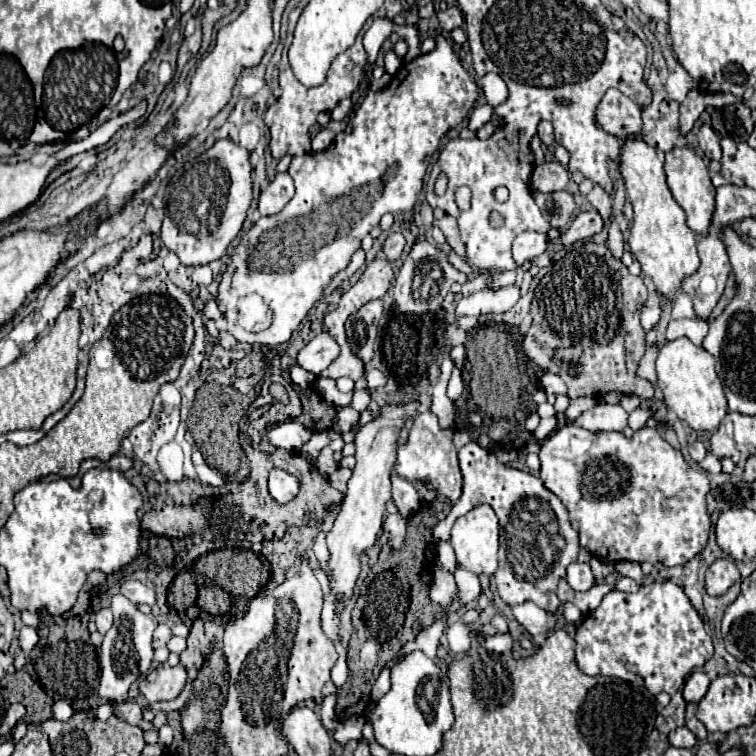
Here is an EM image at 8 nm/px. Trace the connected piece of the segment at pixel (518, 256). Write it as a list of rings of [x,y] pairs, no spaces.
[[[525,231],[513,241],[513,259],[517,265],[523,265],[527,259],[533,259],[541,255],[549,245],[547,233],[537,231]]]

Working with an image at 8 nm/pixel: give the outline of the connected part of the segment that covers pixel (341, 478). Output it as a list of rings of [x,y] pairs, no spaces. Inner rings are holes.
[[[337,469],[337,471],[329,477],[329,481],[331,481],[331,485],[333,485],[335,489],[339,489],[339,491],[343,493],[343,489],[347,487],[349,477],[351,477],[351,471],[349,471],[349,469]]]

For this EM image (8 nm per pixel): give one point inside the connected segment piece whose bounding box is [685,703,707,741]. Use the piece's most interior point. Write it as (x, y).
(693, 724)

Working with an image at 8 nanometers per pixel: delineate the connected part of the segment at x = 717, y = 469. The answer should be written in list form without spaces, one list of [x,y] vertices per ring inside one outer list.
[[[711,451],[707,453],[707,457],[705,457],[699,465],[701,465],[707,473],[721,473],[721,461],[719,461]]]

